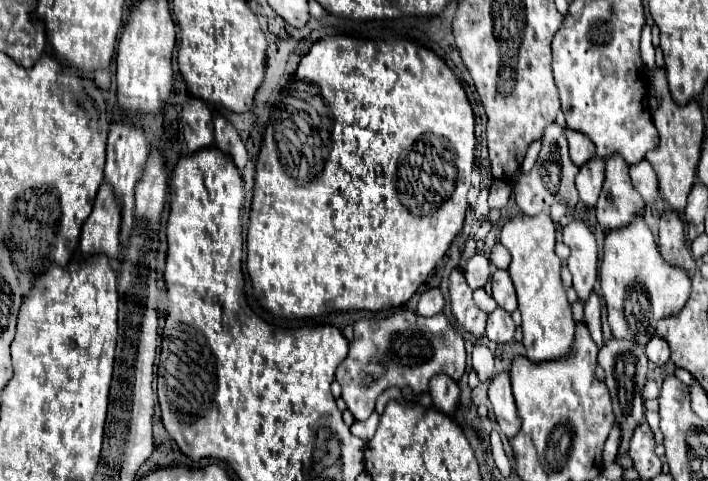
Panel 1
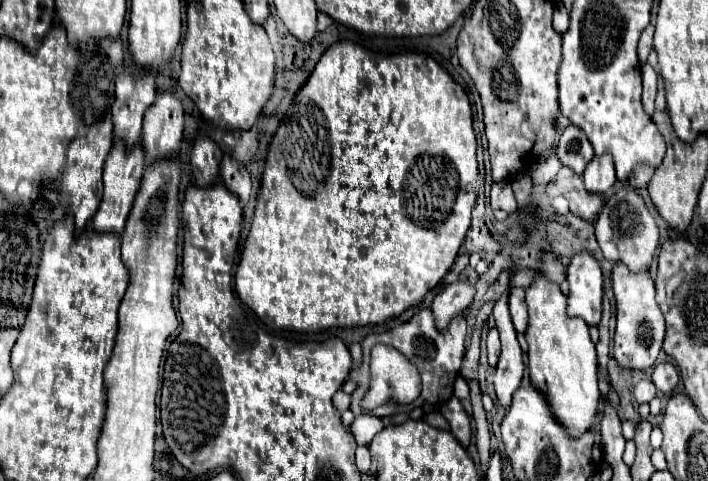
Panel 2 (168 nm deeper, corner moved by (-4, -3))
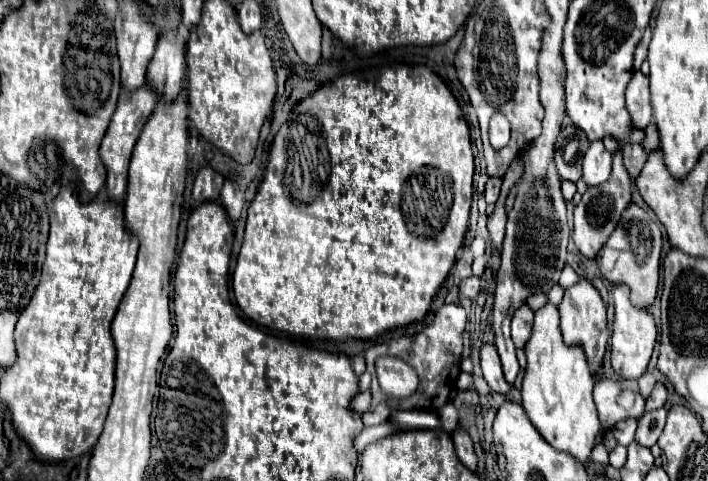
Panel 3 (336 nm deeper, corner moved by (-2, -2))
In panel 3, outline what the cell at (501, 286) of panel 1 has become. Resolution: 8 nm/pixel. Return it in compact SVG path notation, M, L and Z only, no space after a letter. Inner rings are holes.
M521 305L511 319L511 339L517 349L523 349L525 343L529 341L531 327L533 327L533 311L527 305Z

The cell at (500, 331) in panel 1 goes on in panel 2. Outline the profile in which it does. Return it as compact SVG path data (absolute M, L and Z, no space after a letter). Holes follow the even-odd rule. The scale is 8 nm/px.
M493 326L487 334L487 354L489 354L489 364L497 364L499 360L499 350L501 350L501 342L499 342L499 334L497 334L497 326Z

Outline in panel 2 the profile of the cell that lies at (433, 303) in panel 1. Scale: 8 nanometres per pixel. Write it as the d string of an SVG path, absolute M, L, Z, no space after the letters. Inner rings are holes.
M451 282L449 286L445 286L431 304L437 328L445 328L449 326L449 322L455 318L455 314L463 312L471 300L473 300L475 288L471 284L463 284L463 282Z

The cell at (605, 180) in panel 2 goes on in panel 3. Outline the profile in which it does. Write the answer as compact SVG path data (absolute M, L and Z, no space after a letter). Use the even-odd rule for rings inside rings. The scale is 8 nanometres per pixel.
M593 141L583 159L583 181L587 185L601 185L611 173L611 153L601 141Z

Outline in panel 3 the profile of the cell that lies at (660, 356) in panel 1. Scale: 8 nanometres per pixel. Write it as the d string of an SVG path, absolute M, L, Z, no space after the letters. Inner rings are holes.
M661 383L655 385L655 389L651 391L651 395L647 397L647 403L645 403L645 413L647 411L653 411L653 409L659 409L665 405L665 399L667 399L667 391Z

